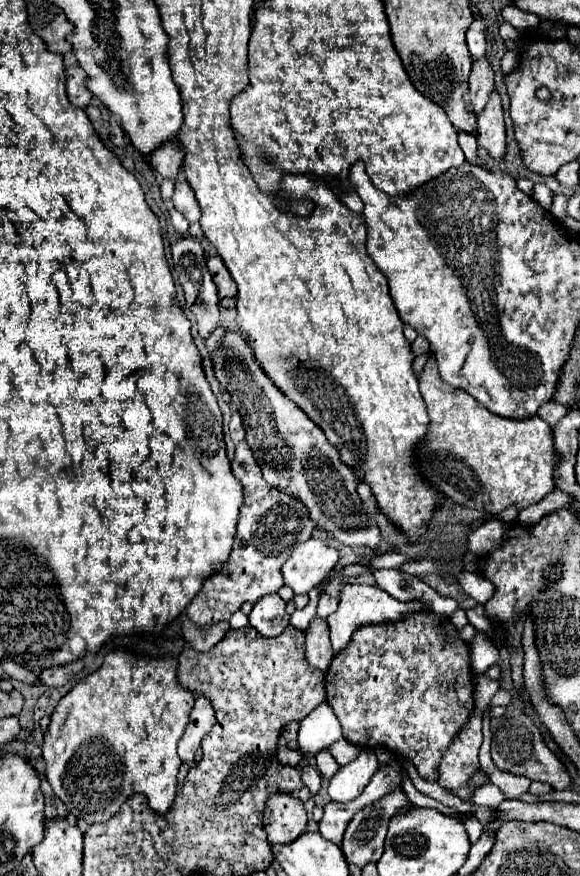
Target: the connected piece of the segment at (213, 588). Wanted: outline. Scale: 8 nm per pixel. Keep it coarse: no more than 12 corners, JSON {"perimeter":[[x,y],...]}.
{"perimeter":[[247,441],[233,475],[245,501],[225,571],[187,607],[199,627],[283,587],[281,565],[315,529],[267,485]]}

